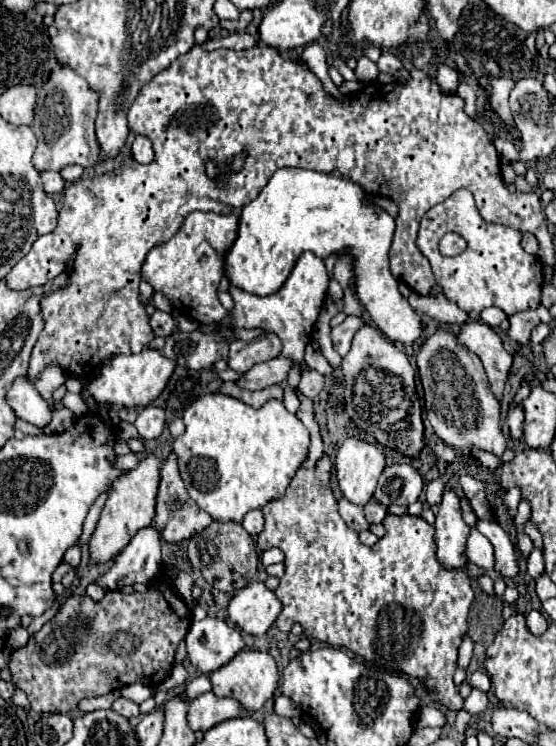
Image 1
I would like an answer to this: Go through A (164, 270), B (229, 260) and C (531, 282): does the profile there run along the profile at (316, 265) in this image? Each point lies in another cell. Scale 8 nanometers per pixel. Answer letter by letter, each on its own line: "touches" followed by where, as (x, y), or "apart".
A: touches (232, 317)
B: touches (284, 281)
C: apart

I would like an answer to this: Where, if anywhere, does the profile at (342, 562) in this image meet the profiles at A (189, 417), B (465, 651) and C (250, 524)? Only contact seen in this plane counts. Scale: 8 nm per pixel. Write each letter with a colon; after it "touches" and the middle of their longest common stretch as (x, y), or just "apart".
A: touches (285, 490)
B: touches (458, 649)
C: touches (263, 524)

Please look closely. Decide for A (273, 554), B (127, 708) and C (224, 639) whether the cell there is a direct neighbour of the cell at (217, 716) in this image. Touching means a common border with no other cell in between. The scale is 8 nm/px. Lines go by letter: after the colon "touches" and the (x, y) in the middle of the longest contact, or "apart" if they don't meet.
A: apart
B: apart
C: apart

